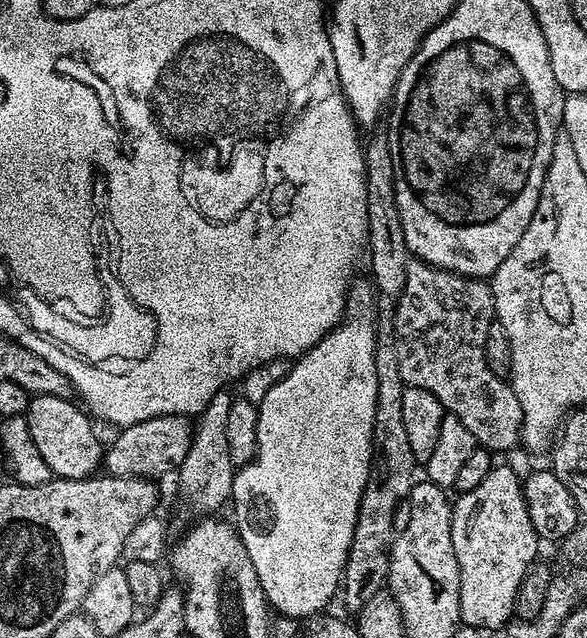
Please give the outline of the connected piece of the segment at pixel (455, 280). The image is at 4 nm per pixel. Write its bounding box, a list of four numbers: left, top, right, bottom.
[395,259,523,454]

